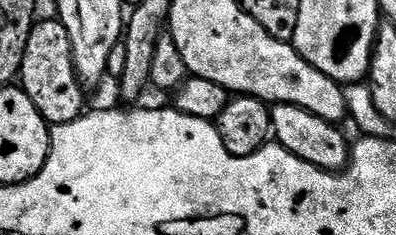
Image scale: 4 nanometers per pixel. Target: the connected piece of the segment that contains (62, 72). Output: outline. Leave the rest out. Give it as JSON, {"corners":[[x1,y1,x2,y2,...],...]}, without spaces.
{"corners":[[40,18,29,33,29,45,25,45,17,83,25,93,29,93,29,101,37,105,37,113,41,113,48,125,65,125,84,114,85,88,75,72,69,33,65,33,65,25,58,18]]}

